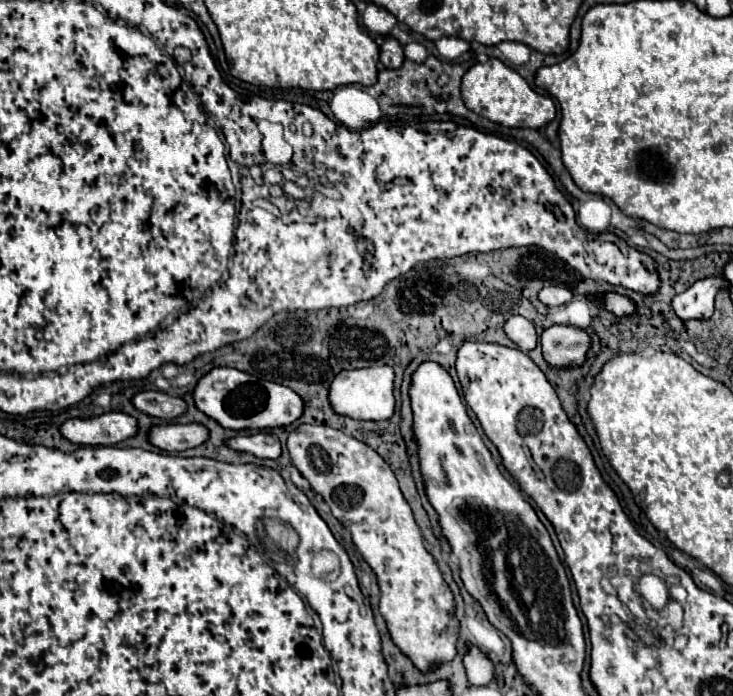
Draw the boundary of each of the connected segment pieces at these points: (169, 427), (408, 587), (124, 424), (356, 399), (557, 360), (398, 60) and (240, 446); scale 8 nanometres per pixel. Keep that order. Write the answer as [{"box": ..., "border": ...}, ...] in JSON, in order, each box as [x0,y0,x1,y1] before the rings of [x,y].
[{"box":[149,424,207,452],"border":[[[165,424],[149,428],[149,442],[167,452],[195,448],[207,440],[207,428],[201,424]]]},{"box":[287,424,459,672],"border":[[[301,424],[289,434],[287,450],[295,468],[325,498],[333,516],[351,532],[355,546],[377,574],[381,588],[379,608],[393,642],[421,672],[429,670],[431,662],[451,660],[459,630],[453,594],[425,550],[421,530],[387,462],[367,444],[329,426]]]},{"box":[59,412,137,446],"border":[[[107,412],[93,418],[69,418],[59,426],[59,432],[73,444],[113,446],[133,436],[137,422],[123,412]]]},{"box":[329,368,395,420],"border":[[[361,368],[361,370],[343,370],[335,376],[329,386],[331,408],[353,420],[387,420],[393,416],[395,398],[393,398],[393,368]]]},{"box":[541,324,591,368],"border":[[[553,324],[541,334],[543,358],[553,368],[579,368],[587,360],[591,336],[583,328]]]},{"box":[381,36,405,68],"border":[[[387,36],[385,44],[381,46],[381,62],[385,64],[385,68],[399,68],[405,62],[403,46],[393,36]]]},{"box":[225,432,281,458],"border":[[[269,432],[239,434],[233,438],[227,438],[225,444],[237,452],[249,452],[257,458],[279,458],[279,454],[281,454],[279,438]]]}]

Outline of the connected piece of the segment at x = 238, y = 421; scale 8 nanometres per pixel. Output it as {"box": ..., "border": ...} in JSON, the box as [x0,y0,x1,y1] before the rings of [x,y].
{"box":[193,368,303,430],"border":[[[213,368],[207,372],[193,390],[195,406],[209,418],[217,420],[229,430],[255,430],[255,428],[275,428],[295,422],[303,412],[303,400],[287,386],[277,382],[259,380],[237,368]]]}

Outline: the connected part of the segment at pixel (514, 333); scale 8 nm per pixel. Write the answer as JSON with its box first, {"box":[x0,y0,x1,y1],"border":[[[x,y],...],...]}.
{"box":[505,316,537,350],"border":[[[511,316],[505,322],[505,332],[521,350],[533,350],[537,344],[535,326],[529,320],[525,320],[523,316]]]}

